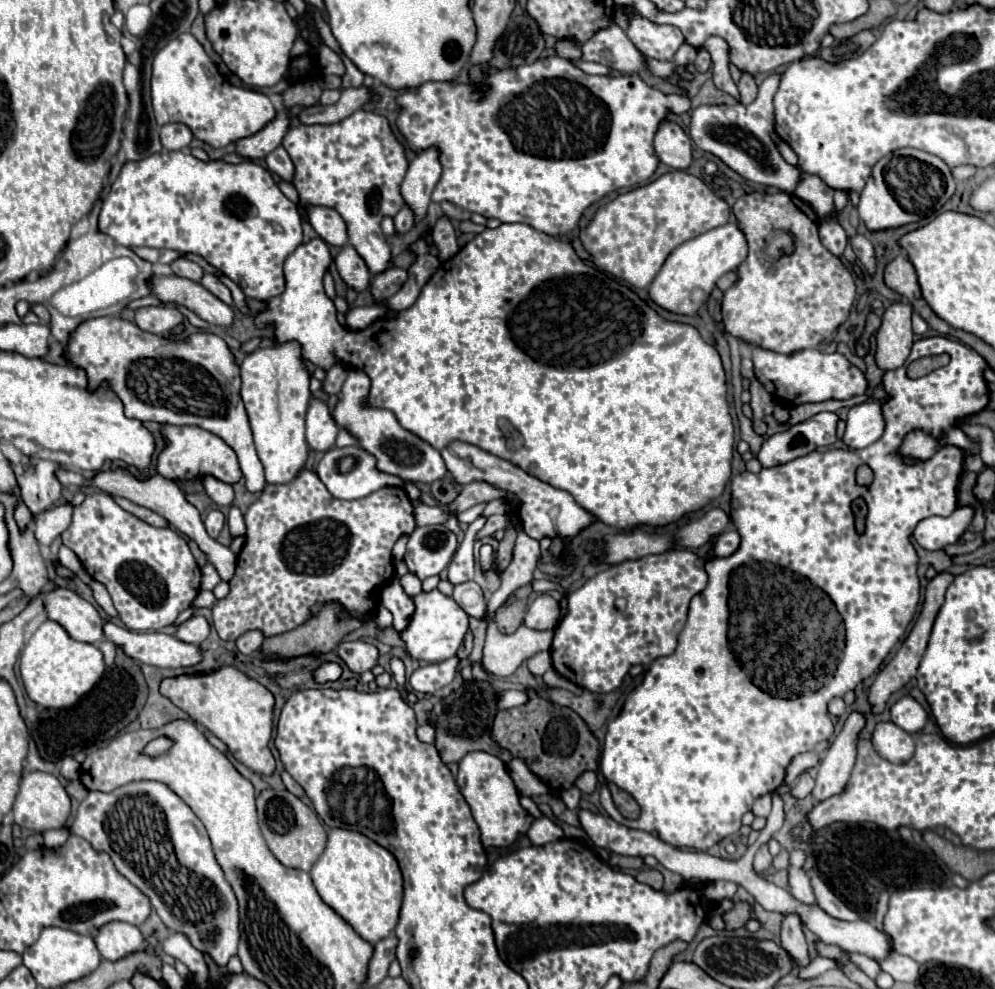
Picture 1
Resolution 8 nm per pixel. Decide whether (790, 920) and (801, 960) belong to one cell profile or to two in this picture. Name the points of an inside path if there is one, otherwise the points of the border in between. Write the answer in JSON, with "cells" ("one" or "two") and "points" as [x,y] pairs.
{"cells":"one","points":[[795,937]]}

